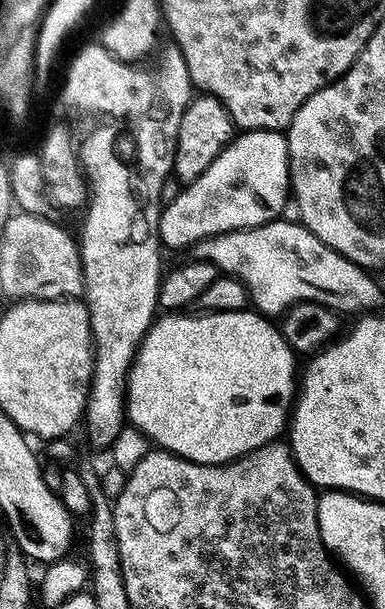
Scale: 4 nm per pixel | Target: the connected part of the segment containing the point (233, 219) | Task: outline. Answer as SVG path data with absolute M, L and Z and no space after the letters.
M242 131L232 137L203 175L186 183L181 189L182 192L161 210L161 243L166 249L185 248L188 244L190 247L199 240L208 240L224 232L268 224L284 213L281 211L285 208L285 199L288 201L291 196L289 141L281 132Z

